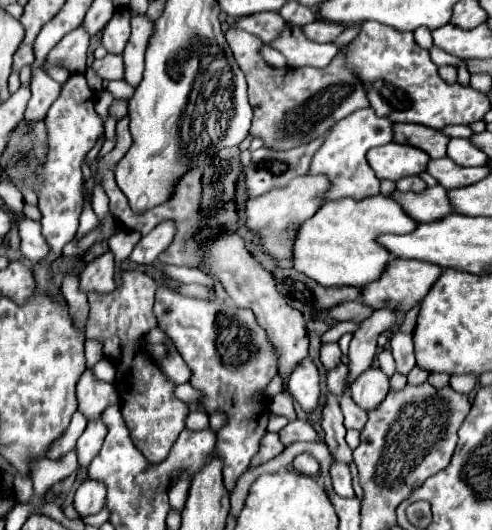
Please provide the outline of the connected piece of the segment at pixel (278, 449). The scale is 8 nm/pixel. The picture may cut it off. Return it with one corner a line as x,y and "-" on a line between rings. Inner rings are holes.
266,433
266,437
262,437
262,441
260,441
260,453
258,453
258,457
254,457
252,461
250,461
250,469
252,467
256,467
256,465
262,465
262,463
266,463
266,461
270,461
270,459
274,459
276,455
280,455
282,453
282,443
280,443
280,439
278,439
278,433

